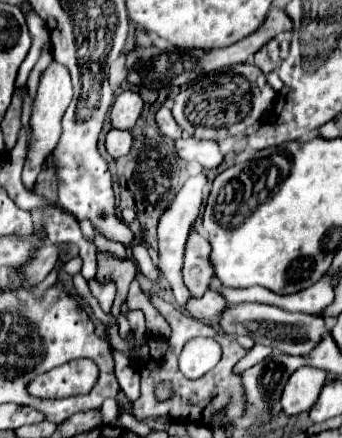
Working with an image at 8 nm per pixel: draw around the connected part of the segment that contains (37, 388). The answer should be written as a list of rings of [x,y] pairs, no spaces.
[[[74,359],[28,383],[30,395],[44,399],[61,399],[90,393],[98,381],[98,367],[90,359]]]

